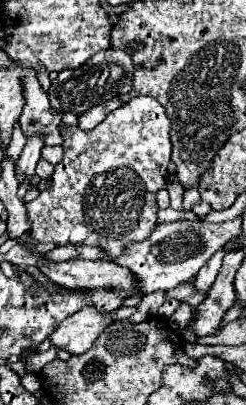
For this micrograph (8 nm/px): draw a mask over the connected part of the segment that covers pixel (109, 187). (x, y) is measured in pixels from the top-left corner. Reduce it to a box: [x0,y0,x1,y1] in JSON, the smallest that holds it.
[26,97,170,261]

